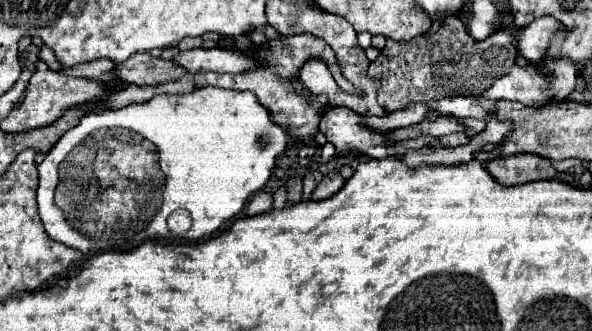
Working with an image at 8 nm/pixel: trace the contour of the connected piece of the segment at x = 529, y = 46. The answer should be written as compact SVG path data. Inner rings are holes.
M544 16L534 20L532 24L518 30L518 52L530 62L540 62L546 56L552 38L566 36L568 28L562 26L552 16Z

